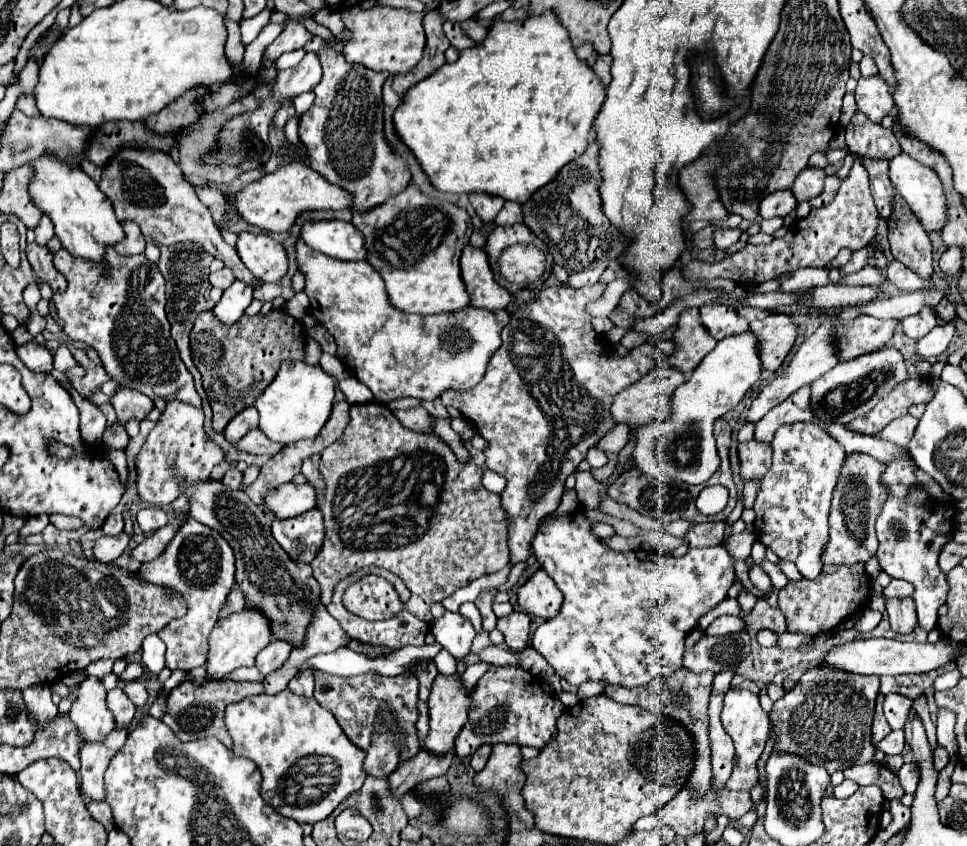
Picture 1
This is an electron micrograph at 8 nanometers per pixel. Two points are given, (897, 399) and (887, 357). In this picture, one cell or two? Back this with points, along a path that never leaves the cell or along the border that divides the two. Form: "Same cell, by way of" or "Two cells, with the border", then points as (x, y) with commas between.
Two cells, with the border (846, 426), (853, 419), (869, 414), (869, 411), (872, 411), (873, 407), (882, 398), (887, 397), (897, 385), (908, 381), (911, 377)

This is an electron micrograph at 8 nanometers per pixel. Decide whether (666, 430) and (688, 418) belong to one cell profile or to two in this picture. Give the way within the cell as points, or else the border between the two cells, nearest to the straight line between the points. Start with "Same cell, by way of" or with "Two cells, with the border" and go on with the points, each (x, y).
Same cell, by way of (677, 422)

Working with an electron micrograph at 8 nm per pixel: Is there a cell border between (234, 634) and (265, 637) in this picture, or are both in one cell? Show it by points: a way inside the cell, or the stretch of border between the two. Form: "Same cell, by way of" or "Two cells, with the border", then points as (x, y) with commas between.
Same cell, by way of (252, 629)

